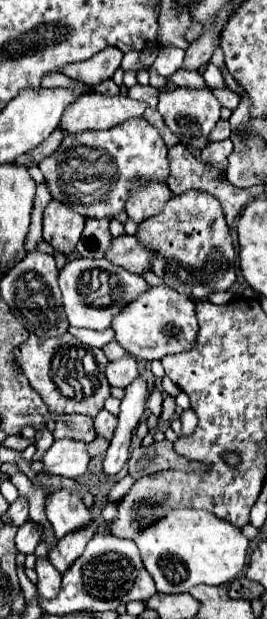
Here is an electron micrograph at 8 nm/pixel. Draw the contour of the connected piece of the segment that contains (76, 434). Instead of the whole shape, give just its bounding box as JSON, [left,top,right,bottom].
[53,414,95,442]

